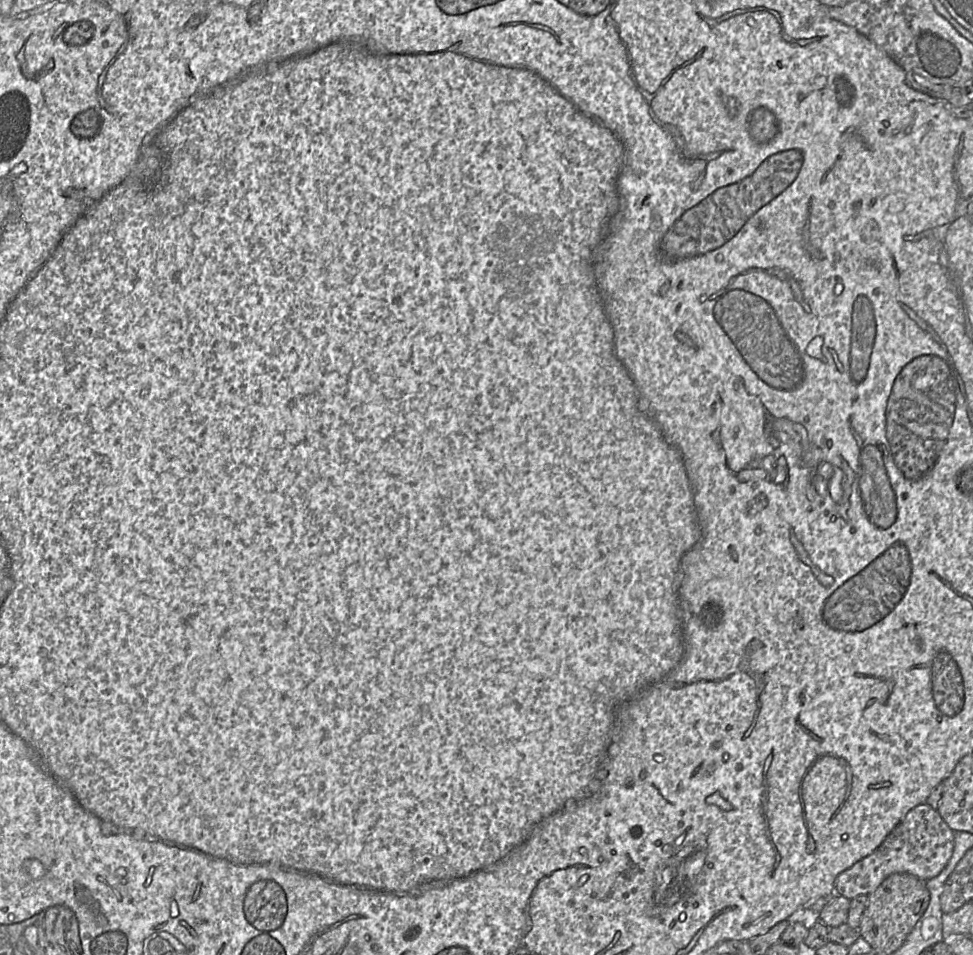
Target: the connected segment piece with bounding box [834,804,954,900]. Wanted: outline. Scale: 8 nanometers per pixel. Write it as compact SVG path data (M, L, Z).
M928 804L918 805L905 815L877 849L837 876L834 893L849 900L869 895L888 876L895 873L910 874L923 881L932 879L946 867L953 850L954 831L936 809Z

